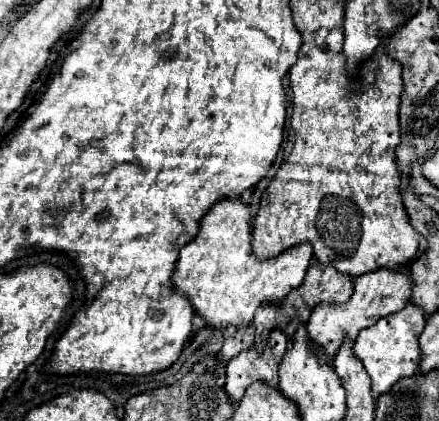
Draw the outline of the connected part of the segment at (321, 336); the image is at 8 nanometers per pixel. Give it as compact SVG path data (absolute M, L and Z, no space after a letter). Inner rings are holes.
M379 267L377 271L369 271L355 281L355 291L347 303L343 303L343 305L341 303L333 303L333 305L321 303L313 309L313 315L309 317L309 323L307 323L309 337L325 349L329 359L333 359L337 349L341 347L345 335L355 339L361 329L371 327L377 319L401 311L409 303L411 291L413 291L413 279L403 269L393 271L387 267Z

